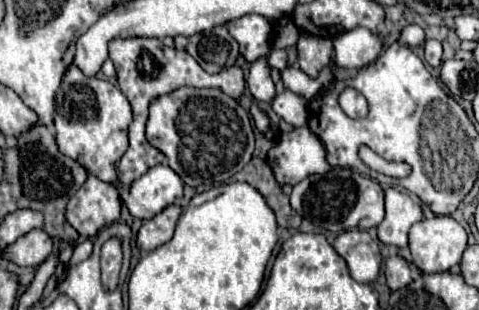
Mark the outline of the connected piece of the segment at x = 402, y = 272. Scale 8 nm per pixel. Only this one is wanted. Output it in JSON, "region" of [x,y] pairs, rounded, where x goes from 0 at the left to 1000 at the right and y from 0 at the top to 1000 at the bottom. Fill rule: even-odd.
{"region":[[[833,823],[808,829],[808,842],[804,842],[804,894],[808,894],[808,919],[816,926],[816,939],[854,919],[858,913],[854,848]]]}

